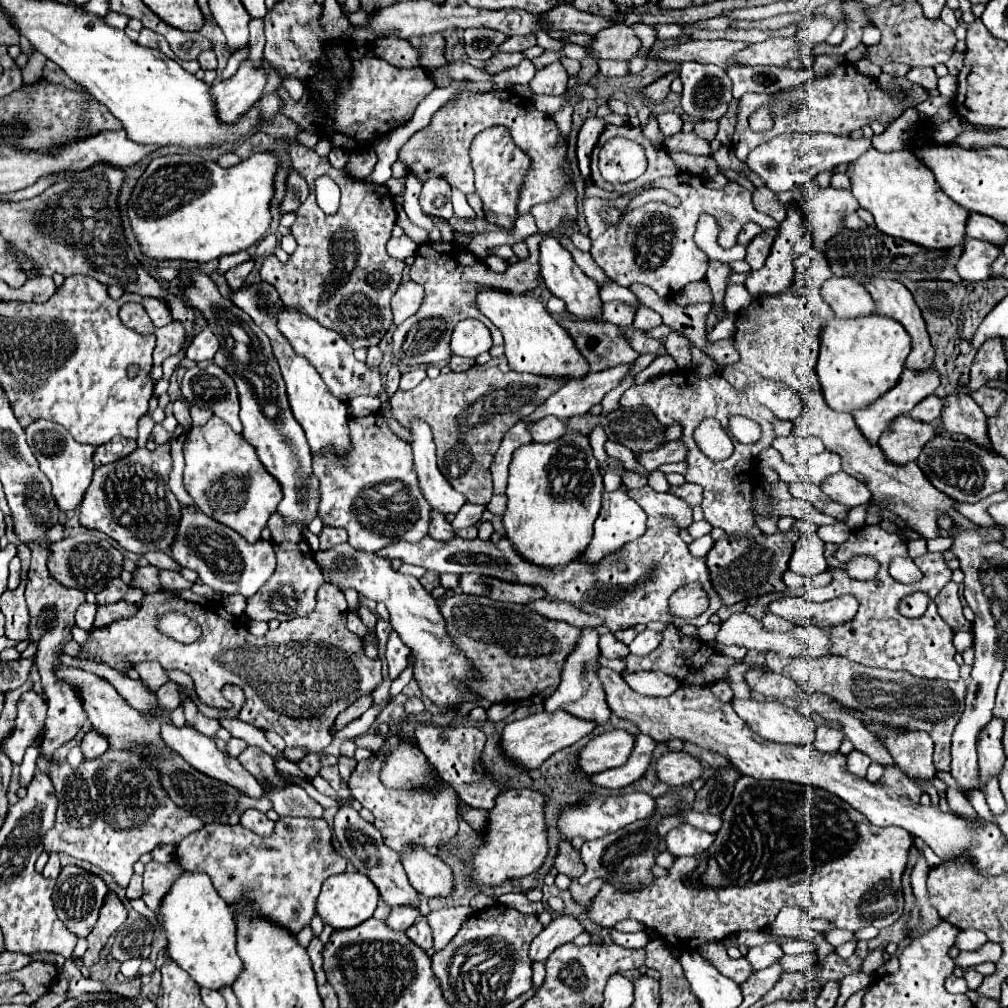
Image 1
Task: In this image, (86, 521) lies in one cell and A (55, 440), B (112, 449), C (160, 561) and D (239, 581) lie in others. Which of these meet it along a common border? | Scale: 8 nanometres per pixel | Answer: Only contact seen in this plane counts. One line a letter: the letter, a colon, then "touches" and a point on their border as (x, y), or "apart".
A: touches (86, 488)
B: touches (117, 459)
C: touches (154, 550)
D: touches (176, 527)

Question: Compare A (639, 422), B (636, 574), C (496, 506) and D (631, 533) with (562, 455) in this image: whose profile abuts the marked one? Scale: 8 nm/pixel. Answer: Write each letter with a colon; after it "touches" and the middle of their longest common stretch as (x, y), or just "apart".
A: touches (578, 431)
B: touches (537, 563)
C: touches (506, 504)
D: touches (594, 522)

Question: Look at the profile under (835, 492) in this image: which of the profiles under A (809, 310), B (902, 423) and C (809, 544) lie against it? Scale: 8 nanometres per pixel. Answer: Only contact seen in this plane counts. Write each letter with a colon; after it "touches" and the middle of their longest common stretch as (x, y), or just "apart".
A: touches (860, 481)
B: apart
C: apart

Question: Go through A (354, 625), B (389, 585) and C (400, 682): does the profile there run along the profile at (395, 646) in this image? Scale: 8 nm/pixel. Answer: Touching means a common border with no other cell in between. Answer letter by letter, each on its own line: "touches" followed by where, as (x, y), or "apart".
A: apart
B: touches (401, 639)
C: touches (404, 668)

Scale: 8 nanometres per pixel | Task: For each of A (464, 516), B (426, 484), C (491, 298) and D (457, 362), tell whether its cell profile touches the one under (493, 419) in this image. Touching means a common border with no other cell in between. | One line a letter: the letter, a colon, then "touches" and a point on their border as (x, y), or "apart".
A: touches (475, 503)
B: touches (435, 455)
C: touches (531, 373)
D: touches (464, 370)

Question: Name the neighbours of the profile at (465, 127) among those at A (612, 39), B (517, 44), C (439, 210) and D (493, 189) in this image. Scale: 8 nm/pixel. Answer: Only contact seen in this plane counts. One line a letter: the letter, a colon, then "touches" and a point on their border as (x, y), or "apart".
A: apart
B: apart
C: touches (439, 177)
D: touches (516, 145)

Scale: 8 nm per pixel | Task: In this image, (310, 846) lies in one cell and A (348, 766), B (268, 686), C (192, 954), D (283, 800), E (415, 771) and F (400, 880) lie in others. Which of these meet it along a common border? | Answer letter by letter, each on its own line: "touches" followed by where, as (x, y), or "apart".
A: apart
B: apart
C: touches (210, 881)
D: touches (301, 817)
E: apart
F: touches (342, 856)

